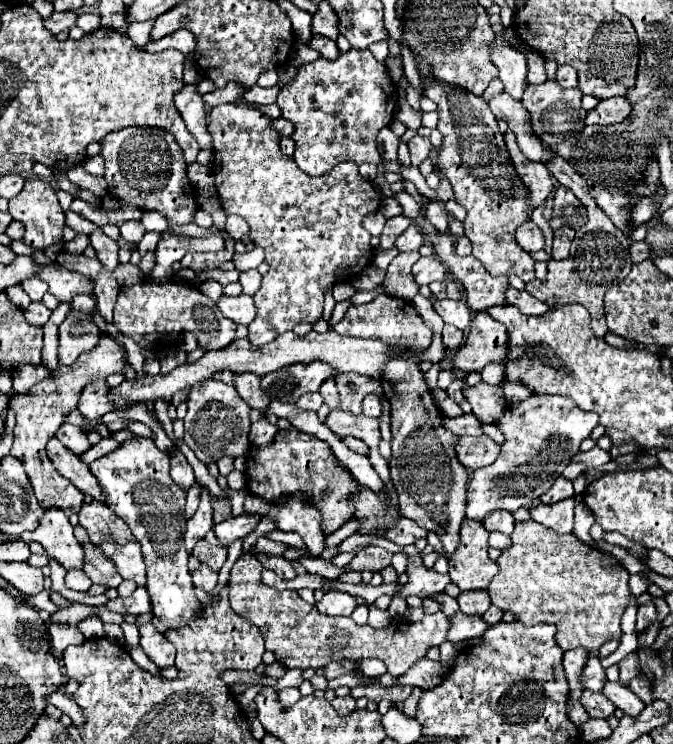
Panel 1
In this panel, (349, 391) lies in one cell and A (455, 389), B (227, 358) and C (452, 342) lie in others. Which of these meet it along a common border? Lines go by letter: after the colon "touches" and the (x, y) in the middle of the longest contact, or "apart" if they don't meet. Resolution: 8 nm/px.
A: apart
B: touches (358, 373)
C: apart

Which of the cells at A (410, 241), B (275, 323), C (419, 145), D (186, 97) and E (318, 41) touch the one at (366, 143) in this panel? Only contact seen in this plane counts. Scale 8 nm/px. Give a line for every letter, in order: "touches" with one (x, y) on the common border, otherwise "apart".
A: apart
B: touches (322, 173)
C: apart
D: apart
E: touches (330, 59)

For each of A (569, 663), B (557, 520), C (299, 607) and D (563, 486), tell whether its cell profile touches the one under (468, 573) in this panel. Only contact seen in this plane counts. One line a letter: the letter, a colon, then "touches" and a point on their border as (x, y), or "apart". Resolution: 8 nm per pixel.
A: apart
B: apart
C: apart
D: apart

